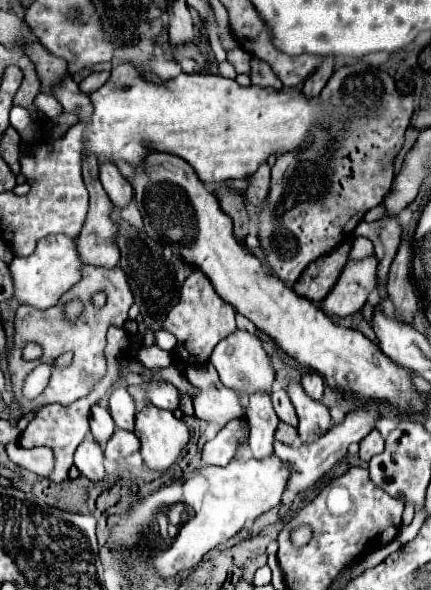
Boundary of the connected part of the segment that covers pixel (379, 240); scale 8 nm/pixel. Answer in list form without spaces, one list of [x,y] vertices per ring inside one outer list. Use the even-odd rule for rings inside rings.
[[[386,217],[384,221],[380,219],[374,223],[362,221],[354,229],[354,235],[364,235],[374,243],[374,257],[378,259],[378,281],[384,281],[388,277],[390,263],[400,245],[400,233],[402,229],[396,217]]]

